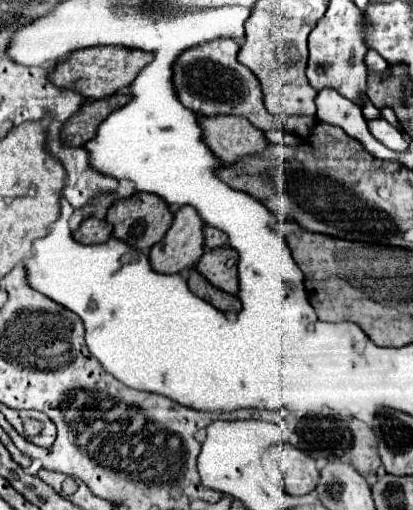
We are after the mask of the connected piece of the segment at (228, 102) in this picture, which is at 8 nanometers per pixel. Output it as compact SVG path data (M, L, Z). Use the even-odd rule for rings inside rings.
M217 38L193 48L187 48L173 64L173 86L177 98L183 106L193 110L195 114L215 116L215 114L233 114L245 116L259 130L287 130L297 136L305 136L305 132L315 124L315 116L273 116L263 106L261 86L249 68L237 62L239 46L231 38Z

